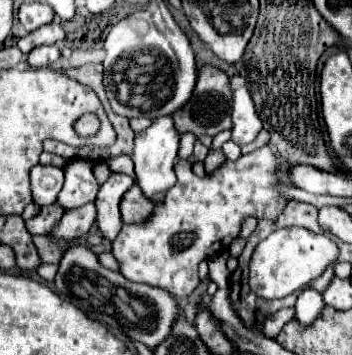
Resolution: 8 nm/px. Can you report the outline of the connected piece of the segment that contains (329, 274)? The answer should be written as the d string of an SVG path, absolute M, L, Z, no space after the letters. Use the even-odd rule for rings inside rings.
M331 264L327 267L327 271L319 277L319 279L315 279L315 283L311 283L311 287L315 289L315 291L319 291L319 293L323 293L327 287L329 287L329 283L331 283L331 279L335 277L335 273L333 270L334 264Z

